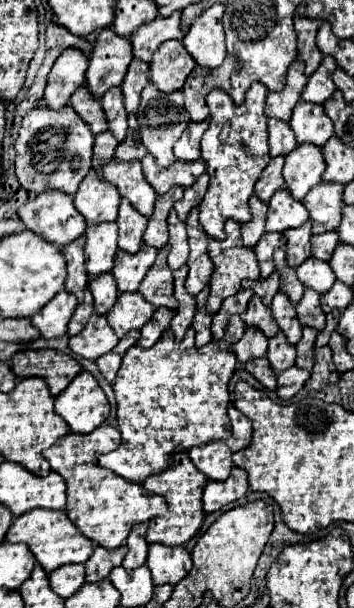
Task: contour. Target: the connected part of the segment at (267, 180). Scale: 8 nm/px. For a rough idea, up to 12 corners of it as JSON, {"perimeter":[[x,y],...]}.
{"perimeter":[[284,156],[272,158],[256,182],[264,204],[284,186]]}

